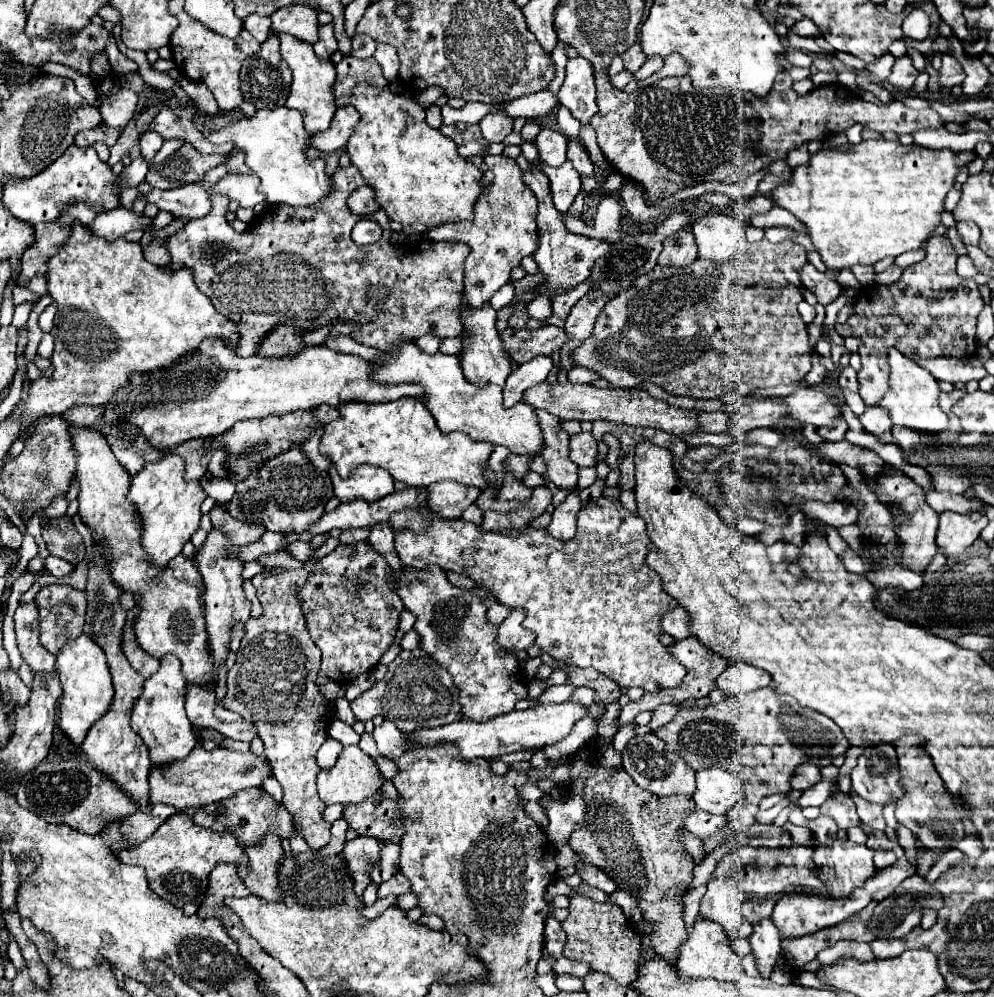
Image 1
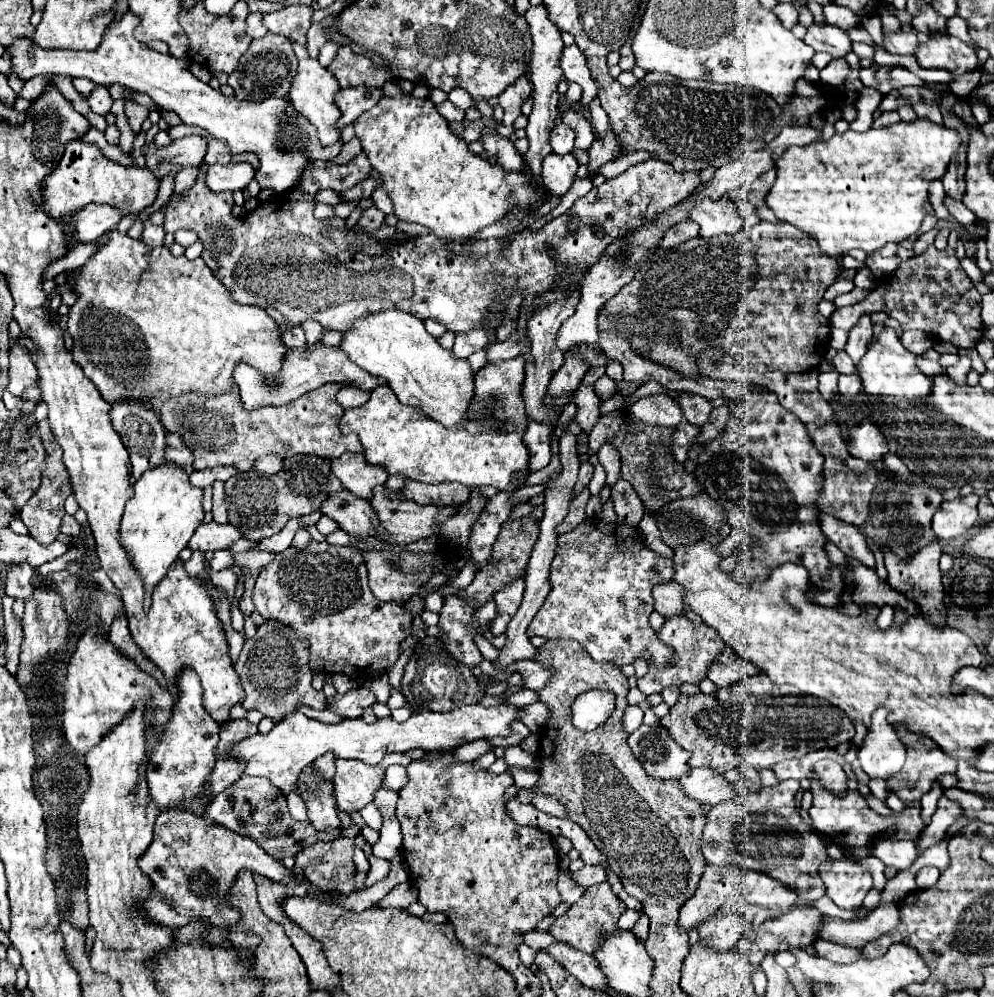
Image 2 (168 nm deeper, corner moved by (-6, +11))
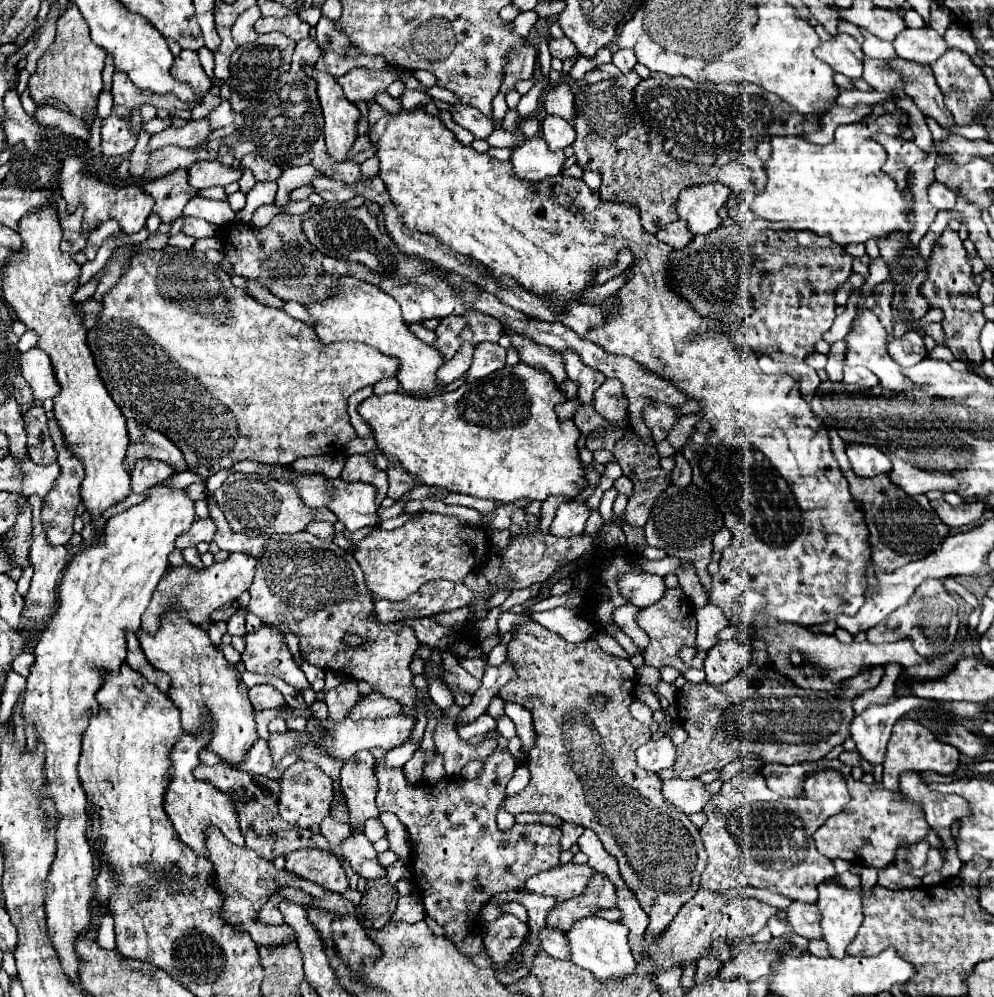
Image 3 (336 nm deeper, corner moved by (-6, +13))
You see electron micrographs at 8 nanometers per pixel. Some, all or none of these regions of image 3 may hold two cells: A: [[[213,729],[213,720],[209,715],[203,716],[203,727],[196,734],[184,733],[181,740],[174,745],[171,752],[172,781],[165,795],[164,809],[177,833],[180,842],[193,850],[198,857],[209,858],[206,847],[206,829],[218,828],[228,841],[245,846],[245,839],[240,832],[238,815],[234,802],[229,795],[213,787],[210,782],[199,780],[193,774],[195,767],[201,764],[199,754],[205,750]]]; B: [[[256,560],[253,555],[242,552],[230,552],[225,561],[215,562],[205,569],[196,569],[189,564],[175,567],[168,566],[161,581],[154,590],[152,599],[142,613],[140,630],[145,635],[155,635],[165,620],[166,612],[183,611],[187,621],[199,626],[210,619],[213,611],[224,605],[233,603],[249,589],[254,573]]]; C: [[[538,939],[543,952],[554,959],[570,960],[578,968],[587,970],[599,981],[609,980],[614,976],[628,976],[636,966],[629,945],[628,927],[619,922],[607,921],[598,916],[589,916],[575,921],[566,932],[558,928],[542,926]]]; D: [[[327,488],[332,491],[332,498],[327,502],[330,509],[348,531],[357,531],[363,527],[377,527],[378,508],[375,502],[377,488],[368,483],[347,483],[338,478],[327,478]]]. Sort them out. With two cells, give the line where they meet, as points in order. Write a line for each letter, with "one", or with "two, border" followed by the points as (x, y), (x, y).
A: one
B: one
C: two, border (565, 932), (564, 936), (569, 959)
D: one

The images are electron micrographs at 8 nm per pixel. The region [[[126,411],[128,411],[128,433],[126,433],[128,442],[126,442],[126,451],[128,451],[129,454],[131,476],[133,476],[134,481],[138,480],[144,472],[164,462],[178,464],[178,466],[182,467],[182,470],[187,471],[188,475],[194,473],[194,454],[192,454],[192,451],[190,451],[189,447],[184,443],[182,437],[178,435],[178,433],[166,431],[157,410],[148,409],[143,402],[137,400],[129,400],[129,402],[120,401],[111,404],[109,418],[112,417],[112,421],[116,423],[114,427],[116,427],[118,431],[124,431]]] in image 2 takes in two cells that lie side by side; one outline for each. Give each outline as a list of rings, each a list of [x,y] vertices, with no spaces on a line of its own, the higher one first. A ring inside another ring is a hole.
[[[129,400],[129,402],[120,401],[111,404],[109,418],[112,417],[112,421],[116,423],[114,427],[118,431],[124,431],[126,411],[128,411],[128,433],[126,433],[128,442],[126,442],[126,451],[128,451],[129,461],[131,463],[131,476],[133,476],[133,480],[135,481],[144,472],[165,462],[167,431],[164,425],[162,425],[157,410],[148,409],[143,402],[137,400]]]
[[[167,432],[167,442],[165,451],[165,462],[173,462],[187,471],[188,475],[194,473],[193,467],[194,454],[184,443],[182,437],[178,433]]]

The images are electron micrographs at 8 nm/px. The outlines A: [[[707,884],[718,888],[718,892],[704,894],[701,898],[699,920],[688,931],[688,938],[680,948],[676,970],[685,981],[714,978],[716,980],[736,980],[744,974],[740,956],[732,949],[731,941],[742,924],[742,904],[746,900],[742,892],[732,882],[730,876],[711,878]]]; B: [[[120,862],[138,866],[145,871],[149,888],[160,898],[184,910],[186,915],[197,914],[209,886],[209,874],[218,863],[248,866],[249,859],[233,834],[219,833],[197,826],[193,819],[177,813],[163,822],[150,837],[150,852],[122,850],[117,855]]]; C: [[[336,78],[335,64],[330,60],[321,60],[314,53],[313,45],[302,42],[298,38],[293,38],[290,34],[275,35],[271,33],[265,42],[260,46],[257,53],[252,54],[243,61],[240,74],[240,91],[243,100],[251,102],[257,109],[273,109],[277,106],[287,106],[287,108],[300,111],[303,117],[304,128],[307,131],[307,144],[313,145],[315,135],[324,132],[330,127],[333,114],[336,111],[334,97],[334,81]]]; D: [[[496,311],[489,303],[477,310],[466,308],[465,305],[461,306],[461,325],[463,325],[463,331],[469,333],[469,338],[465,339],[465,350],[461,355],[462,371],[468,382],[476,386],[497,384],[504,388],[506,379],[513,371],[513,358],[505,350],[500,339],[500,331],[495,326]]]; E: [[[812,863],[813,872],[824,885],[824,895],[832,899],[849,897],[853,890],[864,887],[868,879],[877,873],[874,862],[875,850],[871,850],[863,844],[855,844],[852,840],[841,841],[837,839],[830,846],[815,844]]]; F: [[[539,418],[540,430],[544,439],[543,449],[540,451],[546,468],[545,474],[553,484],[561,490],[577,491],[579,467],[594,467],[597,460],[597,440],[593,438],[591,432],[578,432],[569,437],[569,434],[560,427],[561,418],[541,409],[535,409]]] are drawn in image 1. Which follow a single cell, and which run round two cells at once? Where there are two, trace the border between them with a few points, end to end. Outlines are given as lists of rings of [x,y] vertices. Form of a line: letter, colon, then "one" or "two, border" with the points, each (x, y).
A: two, border (699, 920), (715, 921), (731, 940)
B: one
C: two, border (278, 35), (281, 58), (292, 74), (285, 104)
D: one
E: one
F: two, border (569, 437), (568, 456), (578, 467)

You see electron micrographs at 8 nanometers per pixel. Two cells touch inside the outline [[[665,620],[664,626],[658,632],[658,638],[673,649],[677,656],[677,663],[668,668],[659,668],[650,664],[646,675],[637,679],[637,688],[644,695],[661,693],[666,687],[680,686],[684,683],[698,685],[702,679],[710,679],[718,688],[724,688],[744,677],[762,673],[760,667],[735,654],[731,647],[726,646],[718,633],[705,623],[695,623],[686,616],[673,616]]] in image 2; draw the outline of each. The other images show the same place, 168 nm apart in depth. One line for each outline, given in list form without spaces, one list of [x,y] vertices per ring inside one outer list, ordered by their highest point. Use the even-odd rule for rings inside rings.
[[[673,616],[665,619],[665,623],[658,638],[669,645],[677,656],[677,663],[668,668],[655,667],[650,664],[649,671],[644,677],[637,679],[637,688],[644,695],[661,693],[666,687],[680,686],[684,683],[698,685],[702,679],[707,679],[710,666],[722,655],[726,644],[718,636],[718,633],[705,623],[695,623],[686,616]]]
[[[726,646],[722,655],[714,661],[713,666],[710,666],[707,679],[710,679],[718,688],[724,688],[744,679],[744,677],[752,677],[758,673],[762,673],[760,667],[739,657],[734,650],[731,650],[731,647]]]

